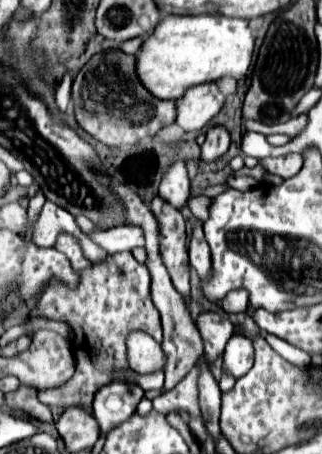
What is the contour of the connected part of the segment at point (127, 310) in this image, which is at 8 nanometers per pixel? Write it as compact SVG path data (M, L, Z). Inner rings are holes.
M123 251L123 253L115 253L115 255L107 255L105 261L101 263L93 263L91 267L85 267L79 273L79 283L75 289L71 289L69 285L65 287L63 283L59 283L59 279L53 279L47 287L47 291L41 295L41 301L37 303L37 307L33 309L31 317L49 317L49 319L57 319L57 321L65 321L71 325L73 329L73 337L75 337L75 357L77 357L77 371L71 377L71 381L59 385L57 389L39 389L37 399L43 405L49 407L73 407L73 405L81 405L87 407L91 411L91 403L93 403L93 363L95 367L101 365L97 361L97 355L91 359L89 365L89 349L95 349L95 337L113 337L115 341L115 349L119 351L119 357L115 357L117 361L113 363L113 367L125 367L125 337L129 331L133 329L141 329L145 333L149 333L153 339L157 339L157 343L163 341L163 329L161 329L161 319L159 319L159 311L155 311L155 305L151 301L151 275L149 269L141 263L137 263L131 255L131 251Z

